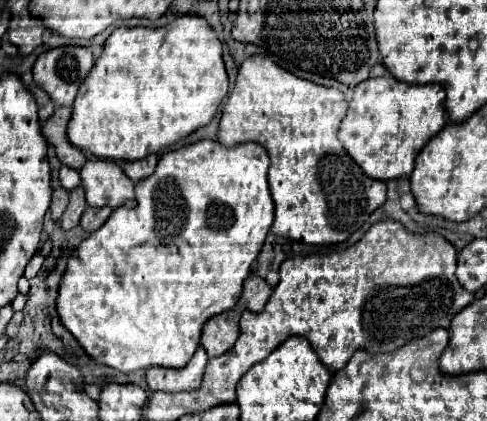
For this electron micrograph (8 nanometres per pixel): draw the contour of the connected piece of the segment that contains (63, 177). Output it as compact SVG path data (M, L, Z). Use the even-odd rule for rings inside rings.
M63 165L61 171L59 171L59 181L61 181L61 187L67 189L67 191L73 191L75 187L81 185L81 177L79 177L79 173L73 171L71 167L65 167L65 165Z

